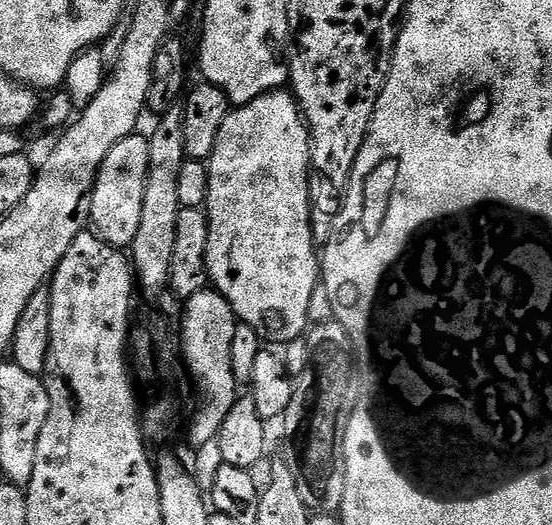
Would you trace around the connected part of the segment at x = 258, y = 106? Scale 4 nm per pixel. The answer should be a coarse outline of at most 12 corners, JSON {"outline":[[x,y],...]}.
{"outline":[[291,91],[233,107],[206,163],[211,287],[305,335],[322,260]]}

